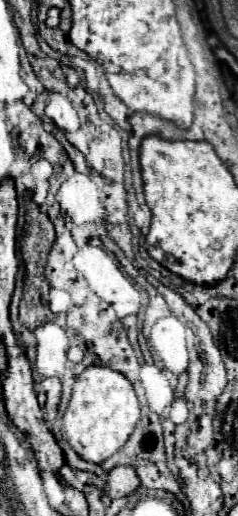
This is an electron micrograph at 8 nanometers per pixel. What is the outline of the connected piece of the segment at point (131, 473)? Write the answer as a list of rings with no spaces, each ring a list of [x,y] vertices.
[[[115,466],[105,480],[103,492],[109,494],[109,498],[123,498],[129,496],[139,486],[139,478],[131,466]]]

